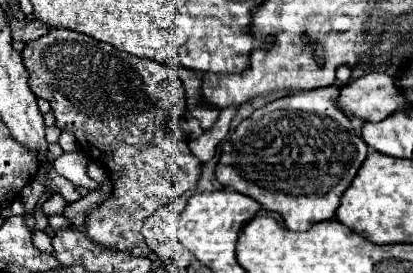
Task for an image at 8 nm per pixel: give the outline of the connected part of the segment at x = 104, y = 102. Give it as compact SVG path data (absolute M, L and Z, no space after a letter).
M50 29L40 39L26 43L22 61L30 73L30 91L36 97L48 99L56 117L56 127L74 133L82 151L90 153L98 165L104 165L113 179L112 193L98 205L98 209L90 209L90 215L84 219L86 235L94 243L106 245L108 249L124 251L136 257L148 257L152 251L140 233L146 217L152 215L158 207L192 189L200 177L202 165L190 153L188 141L182 135L168 131L170 119L182 115L186 105L184 89L178 81L176 69L170 67L168 73L166 63L154 63L136 55L128 55L114 49L110 43L100 43L84 33L70 29Z

